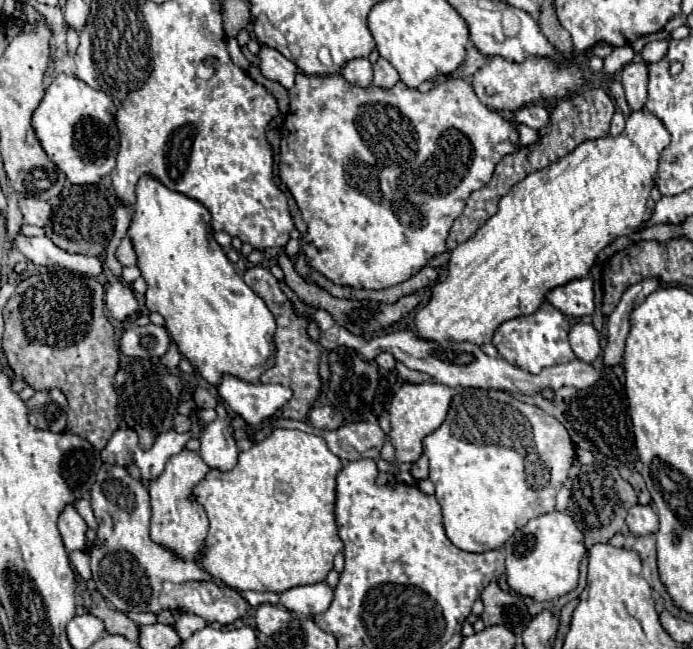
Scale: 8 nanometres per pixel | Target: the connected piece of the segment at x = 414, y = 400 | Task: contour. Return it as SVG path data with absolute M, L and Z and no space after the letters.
M423 382L423 384L403 384L399 392L395 394L391 408L389 408L389 418L391 418L391 430L387 434L387 440L395 448L395 458L399 464L403 462L415 462L423 454L423 438L437 430L449 410L451 398L455 392L449 386L437 384L437 382Z

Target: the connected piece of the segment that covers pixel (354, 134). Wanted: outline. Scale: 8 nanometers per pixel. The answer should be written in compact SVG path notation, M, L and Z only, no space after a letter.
M297 72L295 86L289 90L289 114L285 116L281 132L281 154L279 154L279 178L293 194L303 220L307 222L307 232L301 236L301 248L307 256L307 264L315 270L319 270L327 280L349 286L349 288L365 288L365 290L381 290L395 284L405 282L413 274L417 274L429 258L435 254L447 252L447 236L455 222L455 218L463 212L467 196L473 190L479 190L485 186L491 176L495 164L507 156L519 150L517 142L517 130L511 122L503 120L497 112L491 112L487 106L479 102L479 98L473 92L473 86L461 78L449 76L445 82L437 84L429 92L419 92L417 88L409 88L403 82L397 82L391 90L383 90L379 86L351 86L341 74L329 74L329 76L307 76L303 72Z

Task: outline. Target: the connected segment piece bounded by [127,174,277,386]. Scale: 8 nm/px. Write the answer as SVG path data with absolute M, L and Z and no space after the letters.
M149 174L139 178L135 194L135 212L127 236L135 246L137 268L147 282L145 306L165 318L165 326L173 342L179 346L179 352L193 364L193 368L199 370L199 374L209 384L217 386L223 374L233 374L245 382L259 382L259 376L265 372L275 352L275 316L269 312L261 296L243 282L221 246L215 242L209 210L185 194L167 190L167 186Z

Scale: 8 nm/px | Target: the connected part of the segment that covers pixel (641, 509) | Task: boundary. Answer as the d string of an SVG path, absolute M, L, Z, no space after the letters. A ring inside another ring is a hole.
M635 504L625 518L629 530L635 536L647 536L647 534L655 534L657 532L657 512L651 506L643 506L643 504Z

